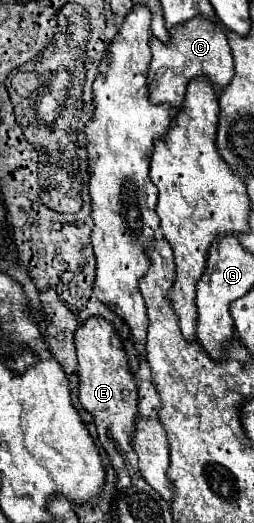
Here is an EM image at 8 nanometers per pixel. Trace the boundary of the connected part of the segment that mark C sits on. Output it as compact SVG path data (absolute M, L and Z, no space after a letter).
M197 17L197 27L193 25L177 25L171 29L169 45L157 41L157 37L149 39L151 45L151 67L149 67L149 97L153 103L169 103L171 107L181 109L185 99L185 87L191 79L199 75L207 75L217 89L223 89L233 77L233 57L225 37L225 27L221 23L213 23L205 17Z

